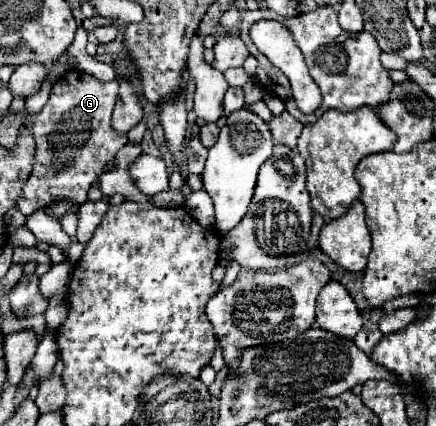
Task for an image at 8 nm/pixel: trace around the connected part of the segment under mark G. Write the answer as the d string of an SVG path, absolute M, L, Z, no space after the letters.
M73 69L75 83L61 79L53 85L47 105L31 117L37 141L33 173L27 179L17 209L31 215L57 201L85 203L91 183L103 173L103 167L129 141L127 135L113 131L111 113L117 101L117 81L101 83L95 77Z

